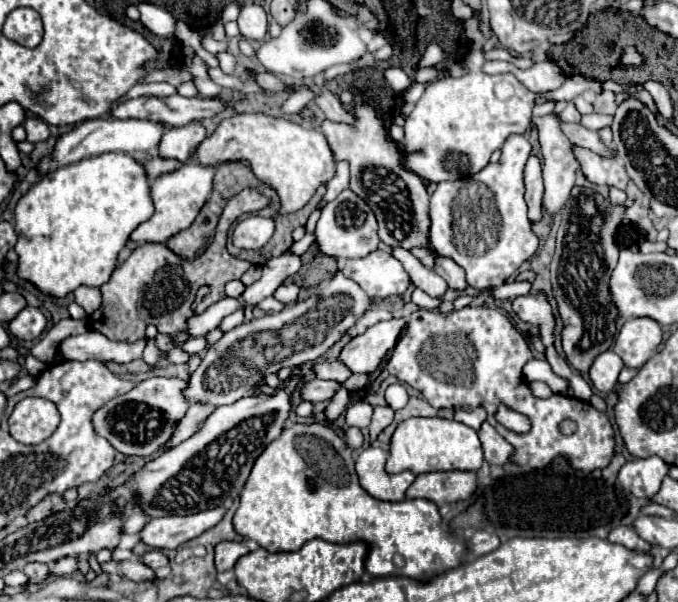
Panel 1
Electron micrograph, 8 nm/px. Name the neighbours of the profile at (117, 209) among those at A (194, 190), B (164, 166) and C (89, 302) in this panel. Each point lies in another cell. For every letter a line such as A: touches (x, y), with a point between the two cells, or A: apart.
A: touches (150, 215)
B: touches (144, 168)
C: touches (85, 285)

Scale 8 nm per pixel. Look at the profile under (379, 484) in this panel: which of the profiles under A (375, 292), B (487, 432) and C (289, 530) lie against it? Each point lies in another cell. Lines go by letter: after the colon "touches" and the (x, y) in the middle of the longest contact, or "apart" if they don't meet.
A: apart
B: apart
C: touches (366, 490)

